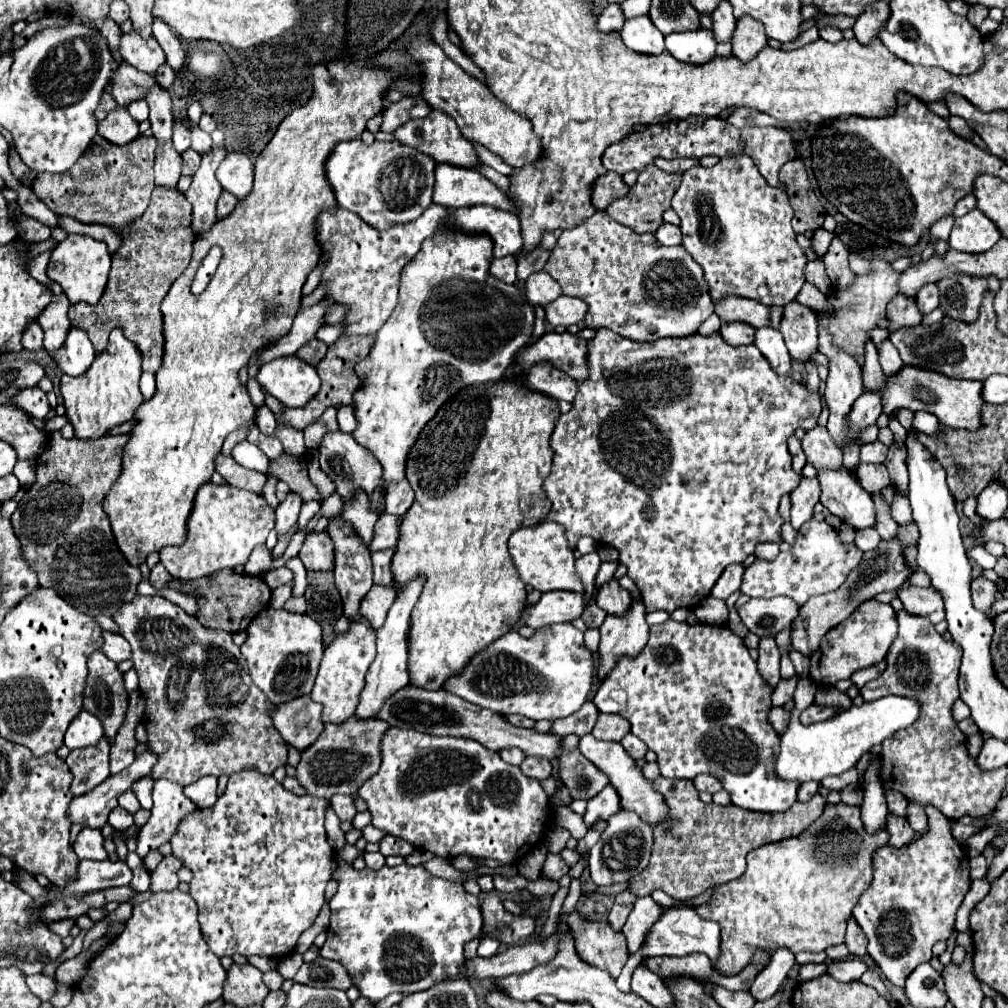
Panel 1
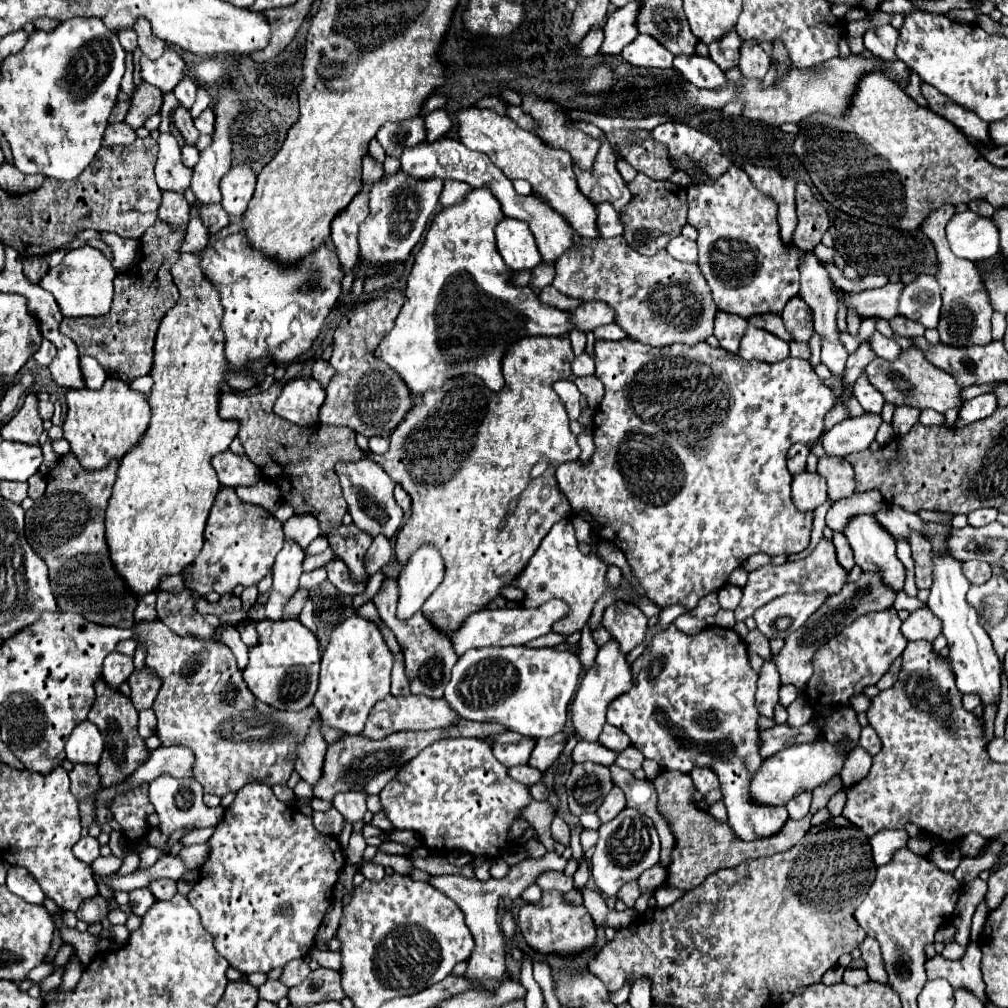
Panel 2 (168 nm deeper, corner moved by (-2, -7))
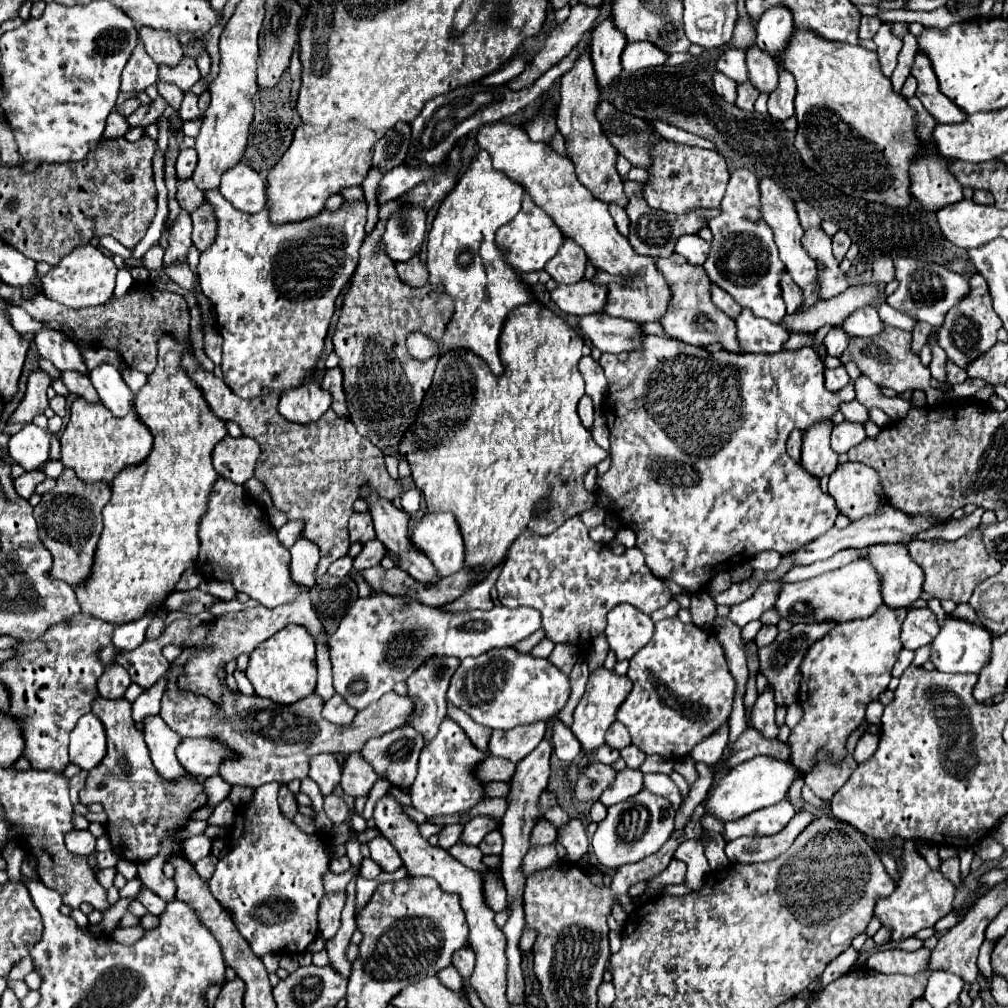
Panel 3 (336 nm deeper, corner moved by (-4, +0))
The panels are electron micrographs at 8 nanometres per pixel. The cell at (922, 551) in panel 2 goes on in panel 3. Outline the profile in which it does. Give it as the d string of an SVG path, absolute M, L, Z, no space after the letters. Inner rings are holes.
M969 531L957 541L945 541L945 539L933 539L933 541L921 541L915 539L911 545L907 545L911 559L923 569L925 573L925 583L923 591L937 597L937 599L951 599L957 605L967 603L971 597L971 591L987 577L995 575L1001 571L1001 561L991 559L987 555L979 531Z

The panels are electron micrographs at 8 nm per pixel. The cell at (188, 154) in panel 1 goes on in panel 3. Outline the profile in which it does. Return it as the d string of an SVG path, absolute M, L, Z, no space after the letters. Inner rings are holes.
M205 199L193 213L193 245L199 251L205 251L215 235L217 235L217 219L215 219L215 207Z

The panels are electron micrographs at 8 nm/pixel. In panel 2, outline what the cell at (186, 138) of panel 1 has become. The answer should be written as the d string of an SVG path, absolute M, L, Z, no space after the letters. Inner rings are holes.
M183 146L183 150L181 150L181 160L185 162L185 166L187 168L193 168L195 164L197 164L197 158L199 158L199 150L195 148L195 146Z

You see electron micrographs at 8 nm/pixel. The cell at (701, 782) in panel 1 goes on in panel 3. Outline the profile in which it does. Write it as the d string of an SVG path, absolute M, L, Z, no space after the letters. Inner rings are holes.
M729 727L719 731L719 735L711 735L711 739L705 739L703 743L699 743L699 747L695 747L695 751L691 751L693 761L705 763L709 767L715 765L721 759L721 753L727 745L727 733L729 733Z

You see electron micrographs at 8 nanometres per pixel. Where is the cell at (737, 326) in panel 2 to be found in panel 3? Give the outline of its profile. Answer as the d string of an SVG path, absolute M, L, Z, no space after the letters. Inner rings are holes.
M711 287L711 299L713 299L713 303L727 315L727 317L731 317L733 321L739 317L739 313L741 313L741 307L731 299L731 295L727 295L727 293L723 293L719 287Z

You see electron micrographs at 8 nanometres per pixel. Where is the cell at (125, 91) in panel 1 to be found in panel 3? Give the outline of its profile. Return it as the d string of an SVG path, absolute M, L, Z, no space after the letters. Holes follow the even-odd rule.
M159 95L155 101L151 101L149 105L141 105L133 115L129 115L127 117L127 121L129 121L129 125L131 127L147 127L147 125L151 125L151 123L155 123L159 117L161 117L161 113L163 113L163 109L167 107L167 101Z

